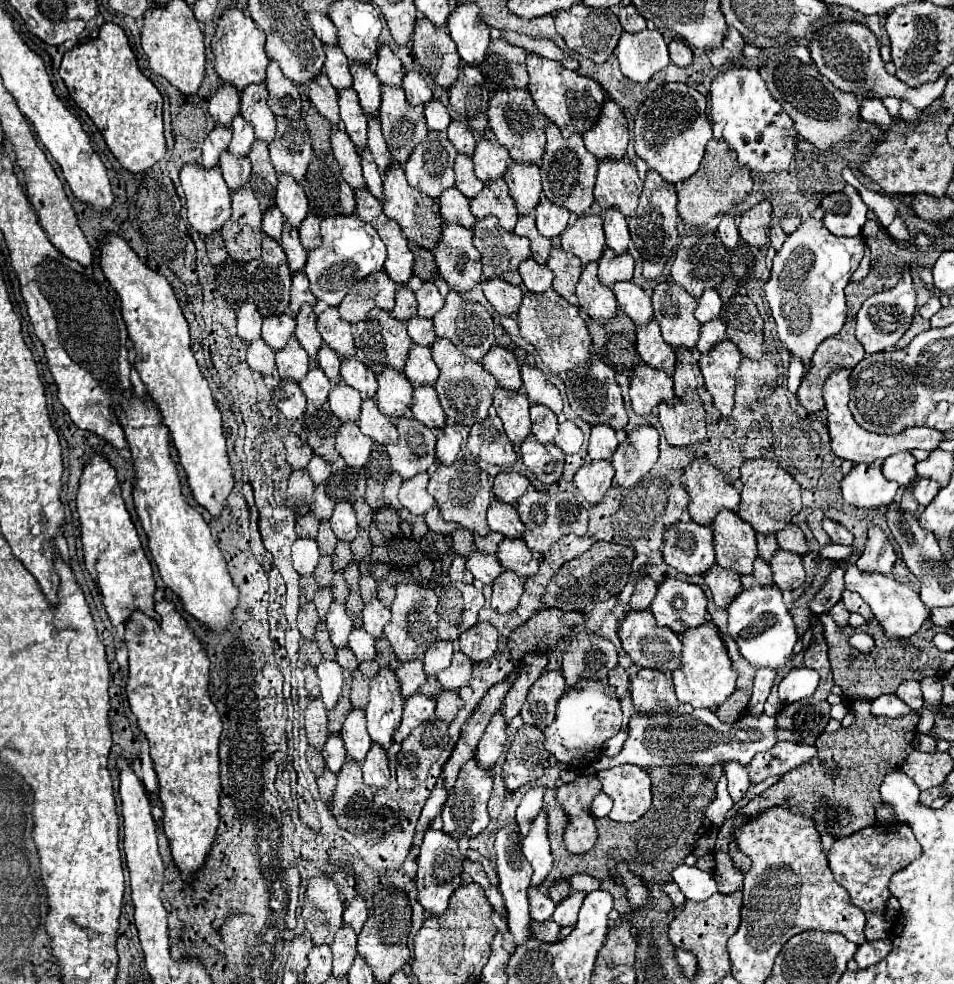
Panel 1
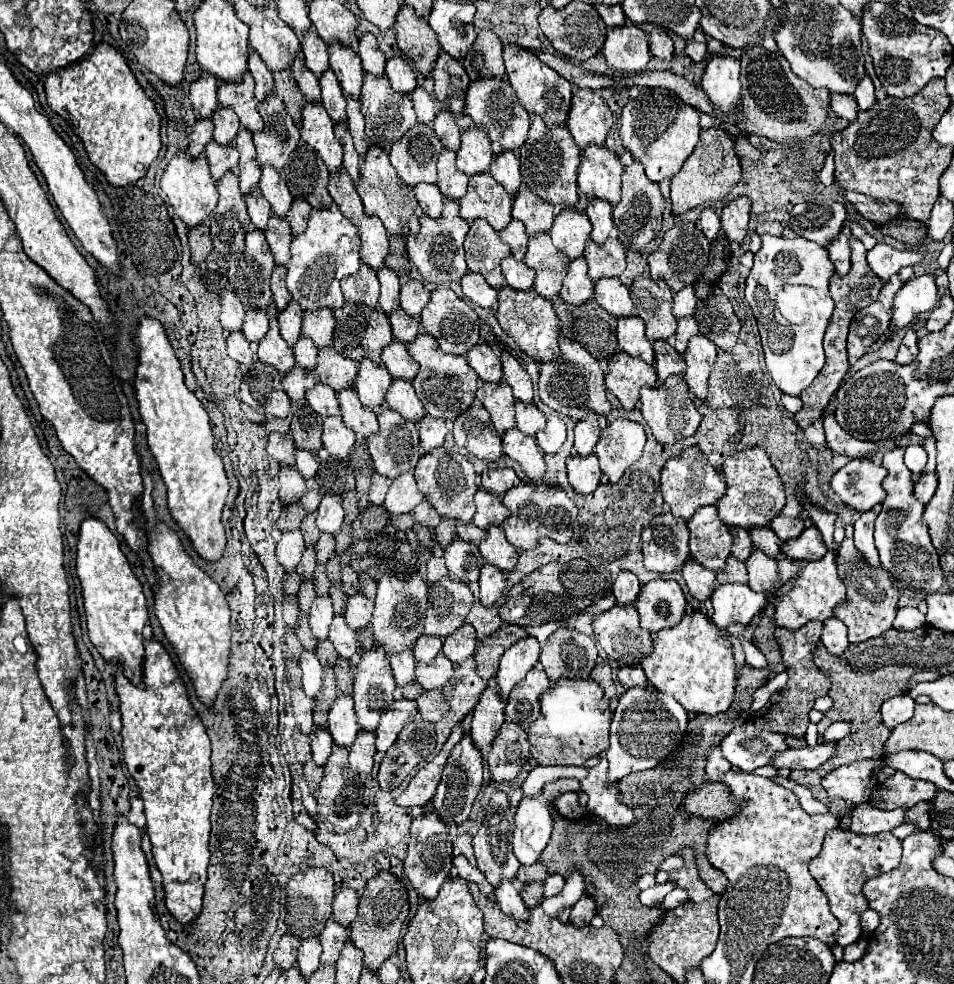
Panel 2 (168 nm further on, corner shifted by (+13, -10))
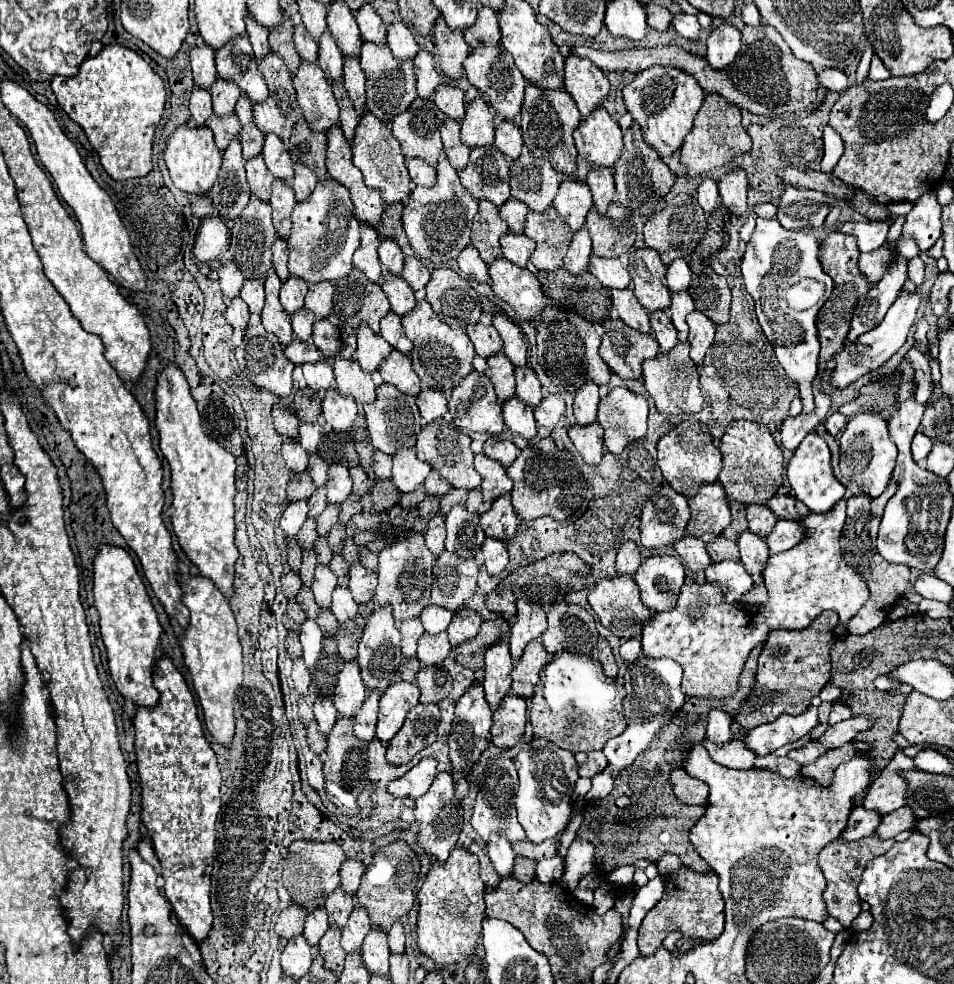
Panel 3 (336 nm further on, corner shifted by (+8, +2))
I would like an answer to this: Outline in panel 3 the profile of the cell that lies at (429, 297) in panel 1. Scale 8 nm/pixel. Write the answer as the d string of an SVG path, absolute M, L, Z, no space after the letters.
M407 256L405 258L401 276L411 284L411 288L415 292L423 290L427 286L427 282L429 282L429 270L421 264L421 260L417 256Z

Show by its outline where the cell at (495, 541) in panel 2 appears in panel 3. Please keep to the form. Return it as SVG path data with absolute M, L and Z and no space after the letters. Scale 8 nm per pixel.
M499 496L487 512L481 514L481 526L487 536L497 540L509 540L515 536L519 516L513 510L509 496Z

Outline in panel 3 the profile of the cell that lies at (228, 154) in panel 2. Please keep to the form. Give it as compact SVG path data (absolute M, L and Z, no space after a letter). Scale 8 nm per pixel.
M213 114L213 116L207 118L207 126L213 130L215 144L217 144L219 150L225 150L229 146L231 138L241 132L241 124L239 124L239 118L235 114L223 116L223 118Z

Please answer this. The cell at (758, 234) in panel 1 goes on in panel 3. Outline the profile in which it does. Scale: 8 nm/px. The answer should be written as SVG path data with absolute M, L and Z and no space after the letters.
M735 168L729 170L725 176L721 176L719 184L719 196L723 200L723 204L737 216L747 212L747 176L745 170Z

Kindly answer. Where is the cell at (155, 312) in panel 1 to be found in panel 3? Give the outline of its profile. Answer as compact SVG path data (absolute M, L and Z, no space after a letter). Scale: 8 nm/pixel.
M167 366L157 382L157 430L161 436L161 452L171 468L173 490L173 530L187 558L197 566L199 574L209 578L225 598L235 594L233 574L239 550L233 542L235 532L235 458L223 450L201 428L201 416L191 398L189 384L177 366Z

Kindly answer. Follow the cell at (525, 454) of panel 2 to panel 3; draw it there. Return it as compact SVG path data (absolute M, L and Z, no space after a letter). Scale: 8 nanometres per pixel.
M511 398L501 404L503 406L503 420L507 428L515 434L521 434L527 440L533 440L537 434L537 424L533 418L533 408L521 404L519 398Z

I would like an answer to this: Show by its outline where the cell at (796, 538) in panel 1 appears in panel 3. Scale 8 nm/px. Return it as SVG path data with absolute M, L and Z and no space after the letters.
M747 504L747 522L751 532L765 538L777 524L777 516L765 504Z

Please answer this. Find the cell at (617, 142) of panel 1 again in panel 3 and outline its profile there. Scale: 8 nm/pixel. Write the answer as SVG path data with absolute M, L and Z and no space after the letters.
M565 58L565 88L573 96L579 112L587 118L593 108L601 106L609 94L607 76L587 58Z

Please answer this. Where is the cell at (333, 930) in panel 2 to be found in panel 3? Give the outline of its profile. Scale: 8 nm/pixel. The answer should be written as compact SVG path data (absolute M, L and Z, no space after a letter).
M341 886L335 888L335 892L331 892L331 896L327 896L327 900L325 900L325 910L329 914L331 926L343 928L353 908L355 908L353 896L347 896L347 892L343 892Z

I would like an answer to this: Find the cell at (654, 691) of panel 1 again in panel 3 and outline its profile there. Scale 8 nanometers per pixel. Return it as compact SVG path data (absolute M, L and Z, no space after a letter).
M635 638L635 640L625 640L625 642L621 644L619 652L621 652L621 658L623 658L625 662L637 660L637 658L643 654L643 652L641 652L641 640L639 640L639 638Z

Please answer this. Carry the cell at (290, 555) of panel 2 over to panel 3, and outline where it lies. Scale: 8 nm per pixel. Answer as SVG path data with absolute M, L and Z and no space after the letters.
M297 500L297 502L291 502L283 516L281 516L281 528L283 532L289 536L289 538L295 538L297 532L301 530L303 522L307 518L307 500Z

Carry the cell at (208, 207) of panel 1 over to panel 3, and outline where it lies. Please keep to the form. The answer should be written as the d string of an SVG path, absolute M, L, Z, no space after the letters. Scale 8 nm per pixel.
M181 124L167 138L165 164L169 168L173 184L189 194L207 194L221 168L221 150L213 142L213 132L207 126L195 128L193 124Z

